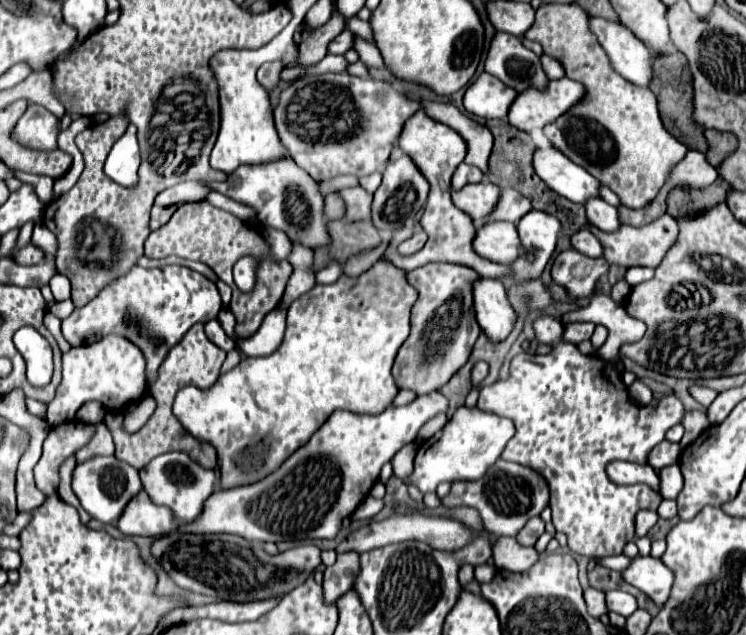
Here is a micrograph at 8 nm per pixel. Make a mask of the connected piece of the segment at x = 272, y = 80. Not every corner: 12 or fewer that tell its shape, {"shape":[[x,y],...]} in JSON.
{"shape":[[265,63],[257,81],[273,91],[279,85],[281,63]]}

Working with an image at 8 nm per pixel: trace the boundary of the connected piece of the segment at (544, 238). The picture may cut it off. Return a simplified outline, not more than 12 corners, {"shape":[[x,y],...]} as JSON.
{"shape":[[533,209],[519,221],[519,237],[535,263],[511,265],[515,283],[535,279],[555,251],[561,221]]}

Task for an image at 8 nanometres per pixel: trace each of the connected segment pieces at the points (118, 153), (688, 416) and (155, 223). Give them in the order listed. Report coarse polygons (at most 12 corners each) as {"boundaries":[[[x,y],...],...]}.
{"boundaries":[[[129,125],[105,161],[119,185],[137,183],[141,155],[137,127]],[[687,411],[681,424],[683,447],[710,426],[706,413]],[[173,207],[151,209],[151,229],[165,225],[175,213]]]}

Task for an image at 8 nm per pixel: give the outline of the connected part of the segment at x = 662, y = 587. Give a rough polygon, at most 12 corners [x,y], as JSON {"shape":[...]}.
{"shape":[[637,555],[623,579],[661,607],[675,573],[661,559]]}

